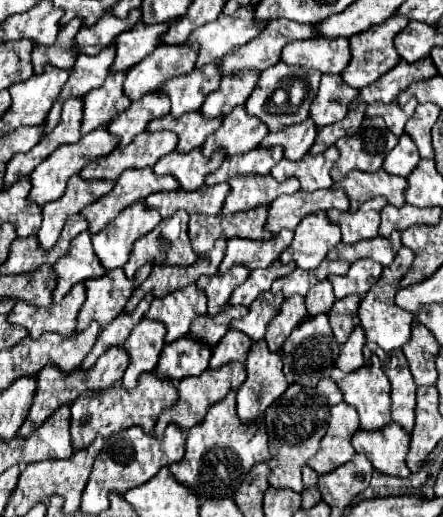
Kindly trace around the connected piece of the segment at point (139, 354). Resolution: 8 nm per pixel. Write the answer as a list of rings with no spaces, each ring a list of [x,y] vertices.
[[[143,318],[135,326],[133,334],[123,344],[129,356],[129,366],[125,370],[125,376],[121,378],[123,388],[135,388],[141,374],[155,370],[157,358],[165,344],[163,338],[165,338],[165,330],[161,330],[157,322],[149,322],[147,318]]]

